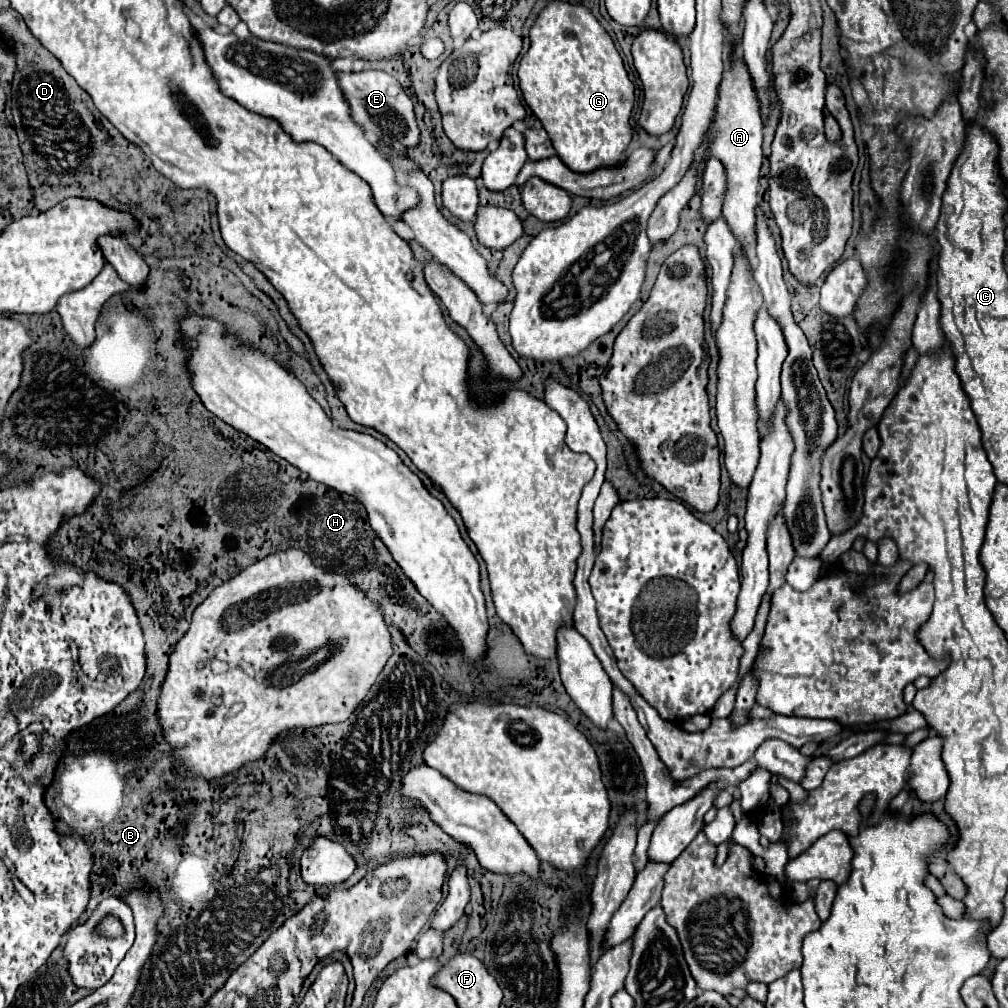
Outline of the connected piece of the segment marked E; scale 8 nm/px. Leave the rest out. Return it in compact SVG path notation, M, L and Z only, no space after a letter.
M367 70L367 72L337 72L341 90L345 92L345 98L351 106L353 118L365 128L365 132L375 134L377 138L397 144L401 148L415 148L419 144L419 126L413 114L413 104L401 84L385 72L377 70Z

